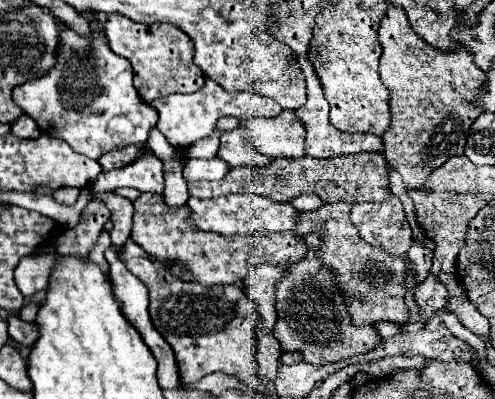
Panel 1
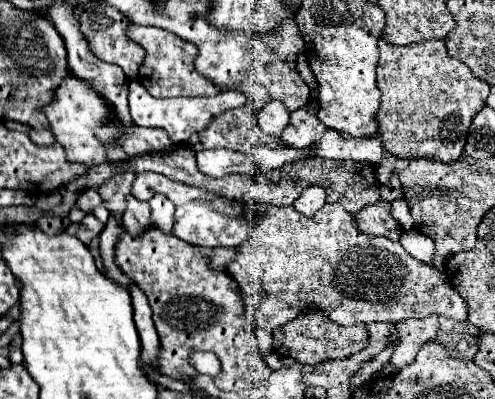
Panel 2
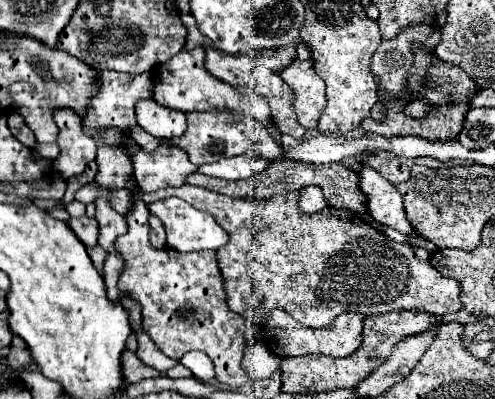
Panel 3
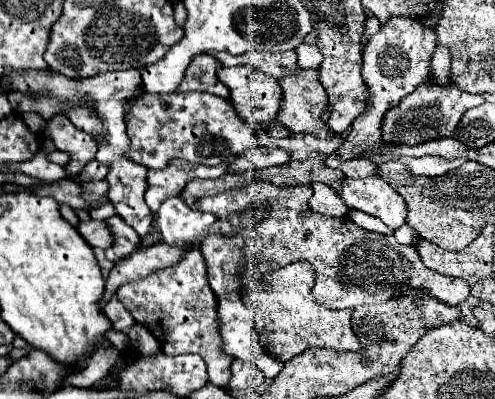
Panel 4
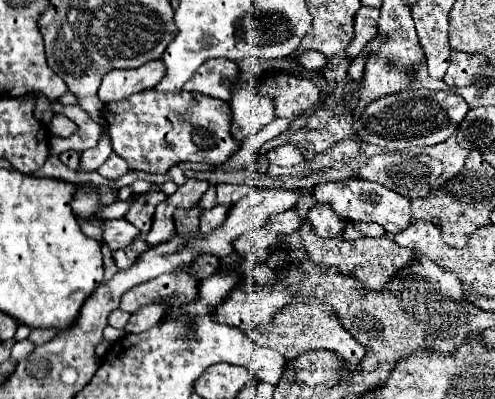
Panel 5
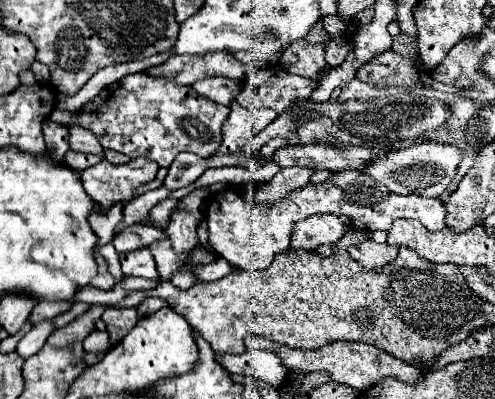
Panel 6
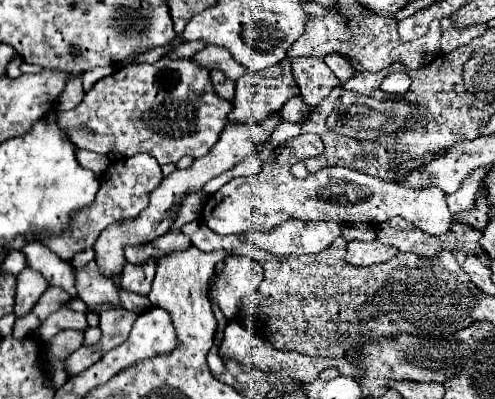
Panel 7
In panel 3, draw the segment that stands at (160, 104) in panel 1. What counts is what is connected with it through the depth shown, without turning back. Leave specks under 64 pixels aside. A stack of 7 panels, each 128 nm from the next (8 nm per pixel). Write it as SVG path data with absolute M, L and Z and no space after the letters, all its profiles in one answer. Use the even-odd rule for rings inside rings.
M142 100L136 104L138 124L146 128L152 136L174 138L182 136L186 130L186 116L180 110L158 106L154 100Z

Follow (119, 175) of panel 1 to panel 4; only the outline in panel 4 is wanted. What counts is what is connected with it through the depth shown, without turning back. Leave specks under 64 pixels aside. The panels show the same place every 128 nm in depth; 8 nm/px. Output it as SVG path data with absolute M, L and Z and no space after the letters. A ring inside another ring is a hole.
M258 178L244 182L240 188L220 192L216 196L202 198L198 202L200 210L216 214L218 220L228 218L232 212L248 208L268 210L264 220L246 232L226 238L208 238L200 252L208 268L208 282L214 294L222 292L248 292L272 270L292 264L296 260L306 260L314 266L316 284L312 294L316 302L328 308L356 308L362 304L386 302L412 288L422 288L436 296L444 304L458 306L470 296L470 286L460 278L450 278L426 268L412 246L398 244L394 236L374 234L358 228L352 220L328 218L314 214L308 206L312 196L310 184L298 186L276 186Z

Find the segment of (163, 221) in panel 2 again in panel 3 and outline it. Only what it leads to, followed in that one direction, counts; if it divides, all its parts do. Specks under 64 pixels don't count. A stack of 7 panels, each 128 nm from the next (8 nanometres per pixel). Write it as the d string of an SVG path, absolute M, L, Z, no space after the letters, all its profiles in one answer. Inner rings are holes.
M150 216L150 244L152 248L164 248L166 246L166 232L164 232L164 226L160 224L160 220L156 216Z

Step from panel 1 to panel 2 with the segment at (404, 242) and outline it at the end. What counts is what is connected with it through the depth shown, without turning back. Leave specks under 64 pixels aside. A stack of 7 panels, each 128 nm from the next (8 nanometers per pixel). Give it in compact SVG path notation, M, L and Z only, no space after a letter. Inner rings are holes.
M378 200L376 204L366 206L358 214L354 214L358 230L368 236L386 236L390 240L398 240L402 228L390 216L390 204L386 200Z

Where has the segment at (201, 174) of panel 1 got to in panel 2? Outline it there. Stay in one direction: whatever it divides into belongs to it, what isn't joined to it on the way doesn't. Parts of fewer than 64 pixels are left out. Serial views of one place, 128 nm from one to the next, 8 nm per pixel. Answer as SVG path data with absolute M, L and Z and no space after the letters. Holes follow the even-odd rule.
M202 150L196 154L198 170L212 178L222 178L230 174L256 174L258 168L248 156L232 150Z

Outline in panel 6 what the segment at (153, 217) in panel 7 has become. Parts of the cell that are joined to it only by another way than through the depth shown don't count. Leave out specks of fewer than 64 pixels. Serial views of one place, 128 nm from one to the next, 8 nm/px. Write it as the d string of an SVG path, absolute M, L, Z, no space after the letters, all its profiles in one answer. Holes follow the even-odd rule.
M236 100L230 104L230 116L222 126L222 144L216 154L238 154L256 134L260 134L274 118L272 110L248 110ZM162 186L162 188L144 192L144 194L140 194L138 198L130 200L130 202L124 206L124 210L122 210L124 220L122 220L120 226L116 226L114 236L120 234L124 228L128 228L128 226L132 226L132 224L148 224L148 222L150 222L150 210L152 210L152 206L160 204L160 202L166 200L168 196L170 196L170 190Z

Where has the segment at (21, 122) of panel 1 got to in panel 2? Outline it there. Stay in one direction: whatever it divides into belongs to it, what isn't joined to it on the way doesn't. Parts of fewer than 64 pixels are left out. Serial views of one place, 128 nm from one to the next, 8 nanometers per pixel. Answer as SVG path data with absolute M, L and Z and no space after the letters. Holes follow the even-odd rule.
M32 130L32 132L30 132L30 140L32 140L36 146L52 146L52 144L56 142L50 130L42 130L42 132Z

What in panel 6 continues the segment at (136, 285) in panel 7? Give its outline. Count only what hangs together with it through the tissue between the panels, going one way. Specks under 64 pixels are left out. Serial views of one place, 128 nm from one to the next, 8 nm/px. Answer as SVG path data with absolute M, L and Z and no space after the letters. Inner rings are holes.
M140 248L140 250L124 254L120 258L120 264L122 264L122 272L126 276L140 276L140 278L148 278L148 280L158 280L156 264L154 264L152 252L148 252L148 248Z

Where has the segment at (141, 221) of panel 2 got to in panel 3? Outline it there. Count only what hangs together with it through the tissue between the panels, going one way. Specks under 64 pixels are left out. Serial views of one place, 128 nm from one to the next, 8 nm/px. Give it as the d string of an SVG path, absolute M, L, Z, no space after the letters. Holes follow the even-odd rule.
M118 190L118 192L112 192L112 208L116 208L116 212L120 212L122 216L128 214L130 210L130 192L128 190Z

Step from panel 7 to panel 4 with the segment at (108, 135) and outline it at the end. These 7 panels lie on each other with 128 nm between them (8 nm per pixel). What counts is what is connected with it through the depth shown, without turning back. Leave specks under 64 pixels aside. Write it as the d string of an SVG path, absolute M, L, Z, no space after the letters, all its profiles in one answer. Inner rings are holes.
M176 92L164 96L144 94L128 108L124 124L130 138L126 156L146 168L166 168L176 158L214 166L228 156L240 156L240 152L258 146L254 132L234 110L230 100L204 92Z

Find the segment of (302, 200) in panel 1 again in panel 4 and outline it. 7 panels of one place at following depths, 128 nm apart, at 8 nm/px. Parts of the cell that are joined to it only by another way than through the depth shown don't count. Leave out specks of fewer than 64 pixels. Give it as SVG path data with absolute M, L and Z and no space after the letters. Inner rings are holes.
M314 182L312 188L314 188L314 194L310 198L312 212L332 216L332 218L348 214L348 206L344 204L344 200L340 200L340 196L336 196L336 192L330 186Z

